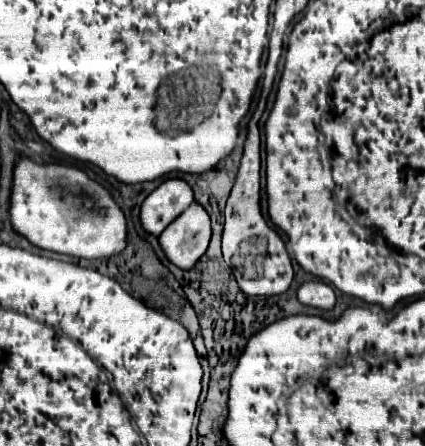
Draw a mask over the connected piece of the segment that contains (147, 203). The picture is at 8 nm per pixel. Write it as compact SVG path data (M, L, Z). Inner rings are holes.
M182 178L164 180L142 204L140 220L146 232L160 236L162 230L178 218L194 200L190 184Z

